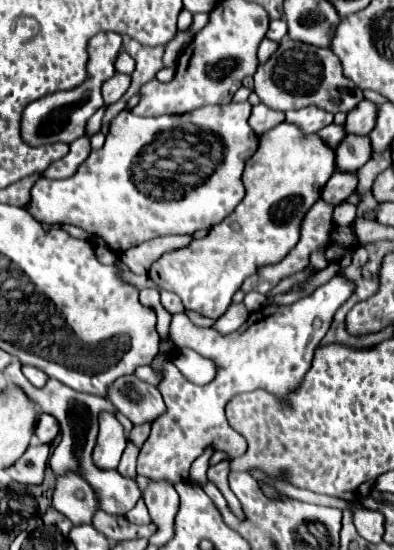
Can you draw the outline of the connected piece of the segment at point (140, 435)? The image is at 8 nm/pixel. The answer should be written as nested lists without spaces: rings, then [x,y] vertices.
[[[144,424],[144,426],[134,426],[130,432],[128,432],[128,442],[132,442],[134,446],[142,448],[144,440],[148,438],[148,432],[150,432],[150,424]]]

